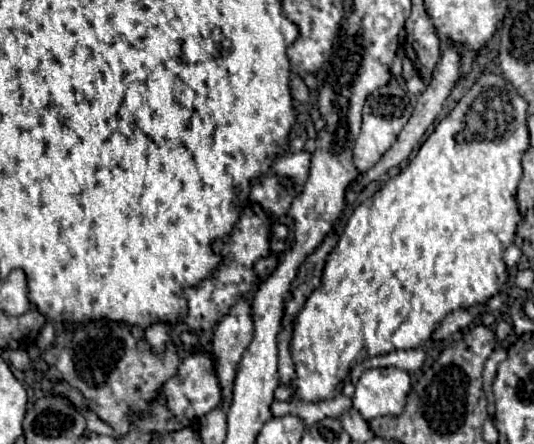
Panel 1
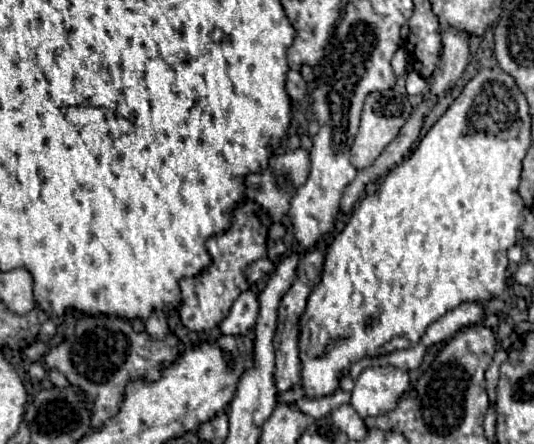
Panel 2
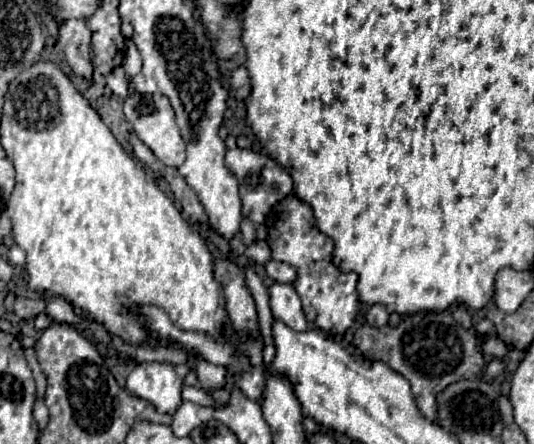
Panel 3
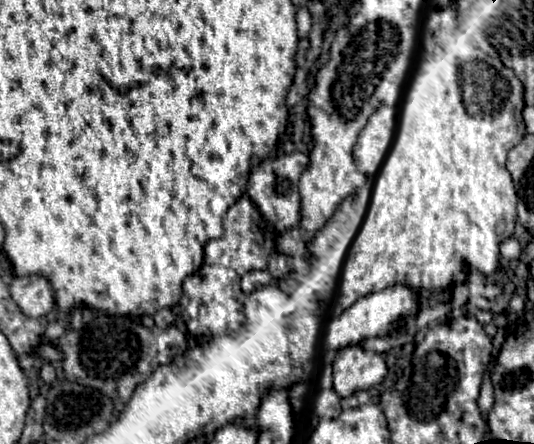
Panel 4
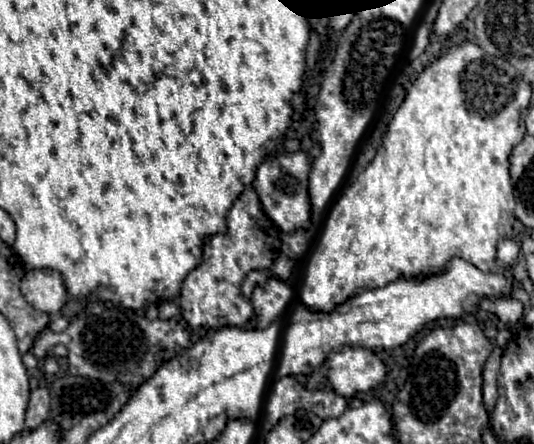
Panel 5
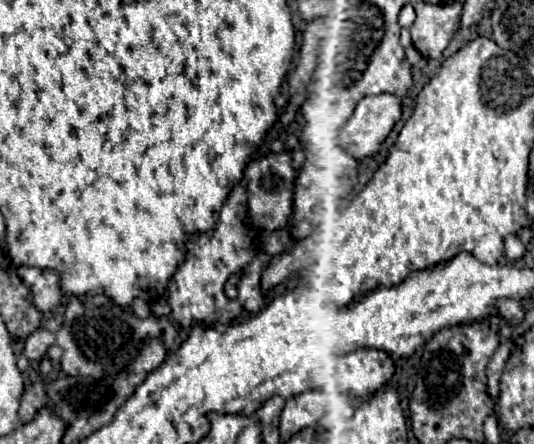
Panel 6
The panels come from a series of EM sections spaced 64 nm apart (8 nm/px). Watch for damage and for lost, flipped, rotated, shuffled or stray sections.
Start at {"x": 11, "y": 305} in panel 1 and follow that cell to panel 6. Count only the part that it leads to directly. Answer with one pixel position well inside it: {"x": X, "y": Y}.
{"x": 44, "y": 283}

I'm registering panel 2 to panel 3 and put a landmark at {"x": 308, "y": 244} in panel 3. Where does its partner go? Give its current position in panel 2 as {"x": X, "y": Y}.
{"x": 225, "y": 244}

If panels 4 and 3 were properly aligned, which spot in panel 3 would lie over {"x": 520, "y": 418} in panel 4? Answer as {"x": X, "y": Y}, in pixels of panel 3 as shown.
{"x": 5, "y": 425}

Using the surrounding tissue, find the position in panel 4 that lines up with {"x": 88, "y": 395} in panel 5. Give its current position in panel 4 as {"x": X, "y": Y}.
{"x": 87, "y": 399}

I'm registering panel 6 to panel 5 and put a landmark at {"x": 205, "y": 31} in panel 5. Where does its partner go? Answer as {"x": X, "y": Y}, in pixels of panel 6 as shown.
{"x": 197, "y": 33}

